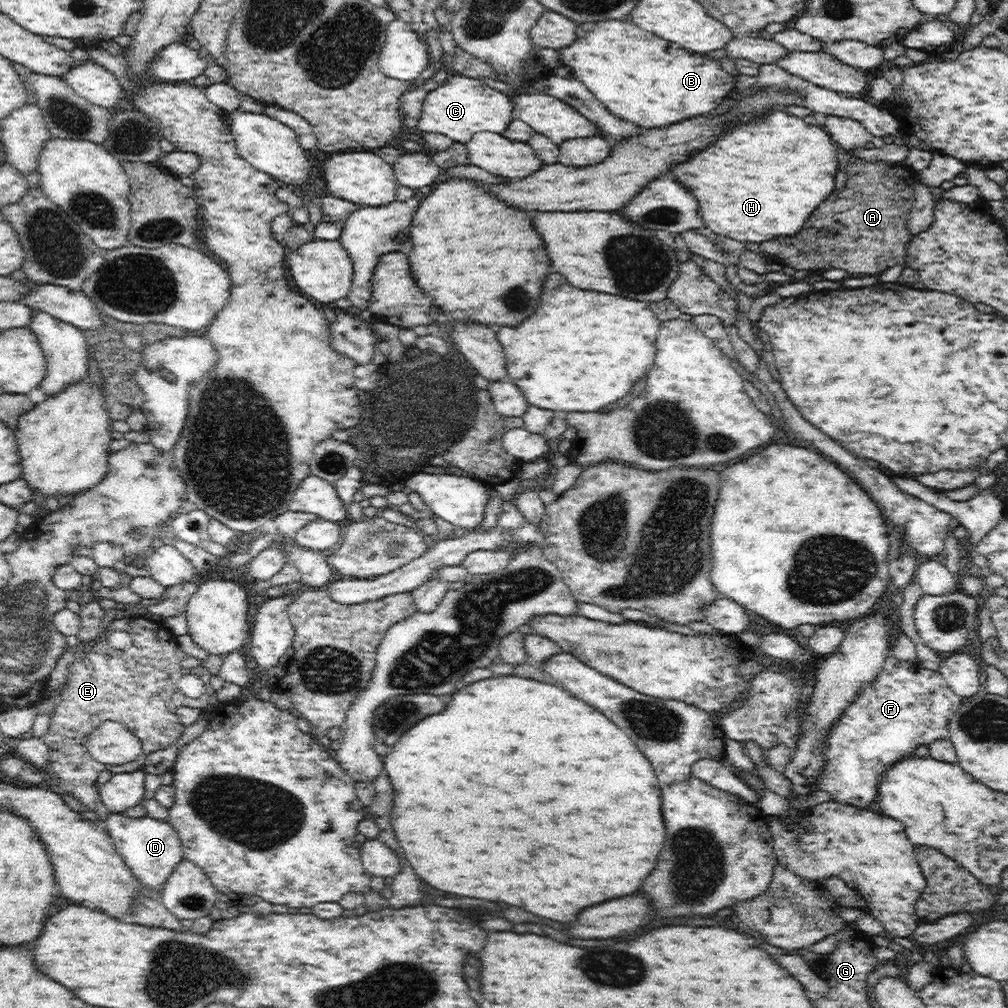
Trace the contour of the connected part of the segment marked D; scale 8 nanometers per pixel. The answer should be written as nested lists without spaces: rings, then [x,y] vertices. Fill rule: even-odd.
[[[108,813],[109,816],[102,822],[106,831],[109,832],[111,843],[122,856],[122,861],[128,865],[135,878],[152,896],[161,896],[162,886],[168,880],[176,866],[183,860],[183,848],[178,833],[168,822],[152,819],[148,816],[141,818],[130,818],[124,813]]]

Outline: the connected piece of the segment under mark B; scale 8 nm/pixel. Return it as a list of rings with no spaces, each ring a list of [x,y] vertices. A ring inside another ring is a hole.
[[[602,20],[592,24],[592,30],[584,24],[582,30],[576,30],[576,42],[559,49],[564,66],[572,68],[574,76],[584,82],[612,114],[646,128],[706,116],[726,100],[736,82],[734,75],[722,69],[718,59],[692,53],[626,20]]]

